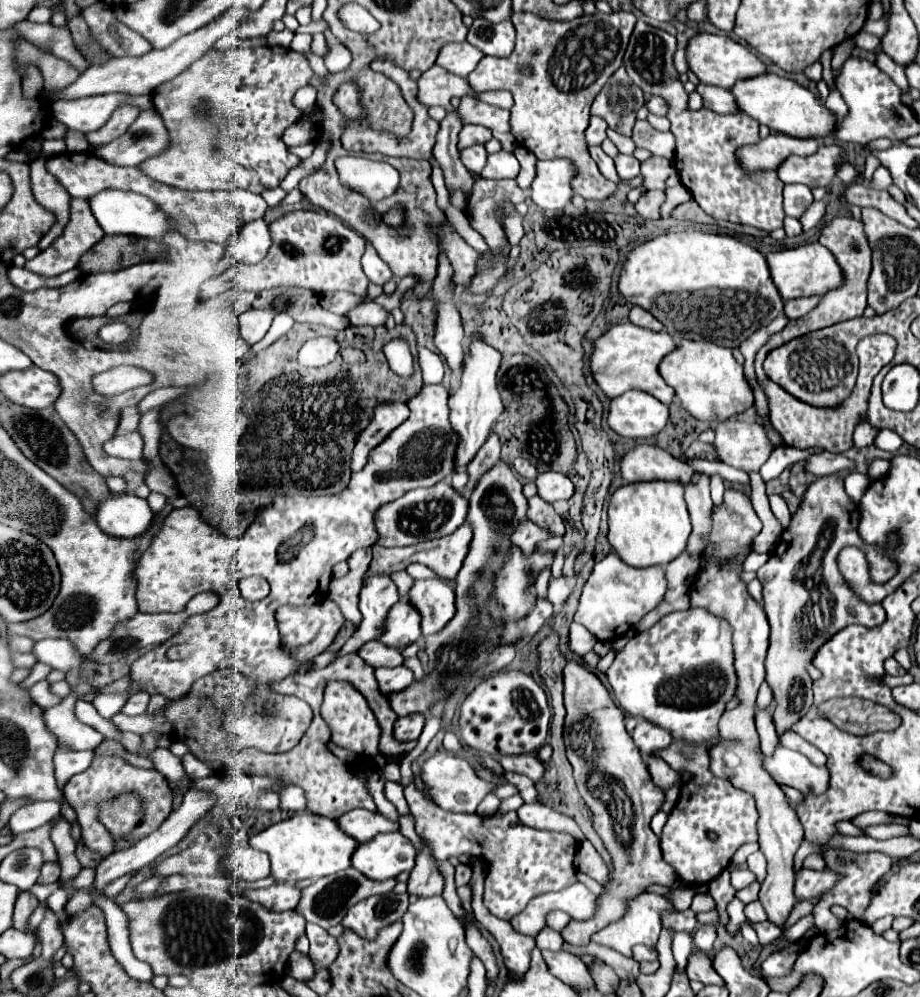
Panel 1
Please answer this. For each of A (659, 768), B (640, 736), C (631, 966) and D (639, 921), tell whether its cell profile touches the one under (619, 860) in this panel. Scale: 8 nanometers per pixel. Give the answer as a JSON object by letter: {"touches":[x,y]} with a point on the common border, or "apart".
{"A":{"touches":[651,776]},"B":{"touches":[637,747]},"C":{"touches":[576,944]},"D":{"touches":[629,902]}}

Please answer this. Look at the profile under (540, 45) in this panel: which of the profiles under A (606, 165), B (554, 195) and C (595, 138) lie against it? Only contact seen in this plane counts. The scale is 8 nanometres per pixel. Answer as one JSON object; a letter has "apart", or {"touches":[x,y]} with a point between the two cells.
{"A":{"touches":[598,167]},"B":{"touches":[572,162]},"C":{"touches":[585,130]}}

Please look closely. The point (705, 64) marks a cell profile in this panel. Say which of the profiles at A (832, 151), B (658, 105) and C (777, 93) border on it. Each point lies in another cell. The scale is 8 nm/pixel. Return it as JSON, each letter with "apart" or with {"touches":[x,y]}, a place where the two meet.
{"A":"apart","B":"apart","C":{"touches":[748,78]}}

